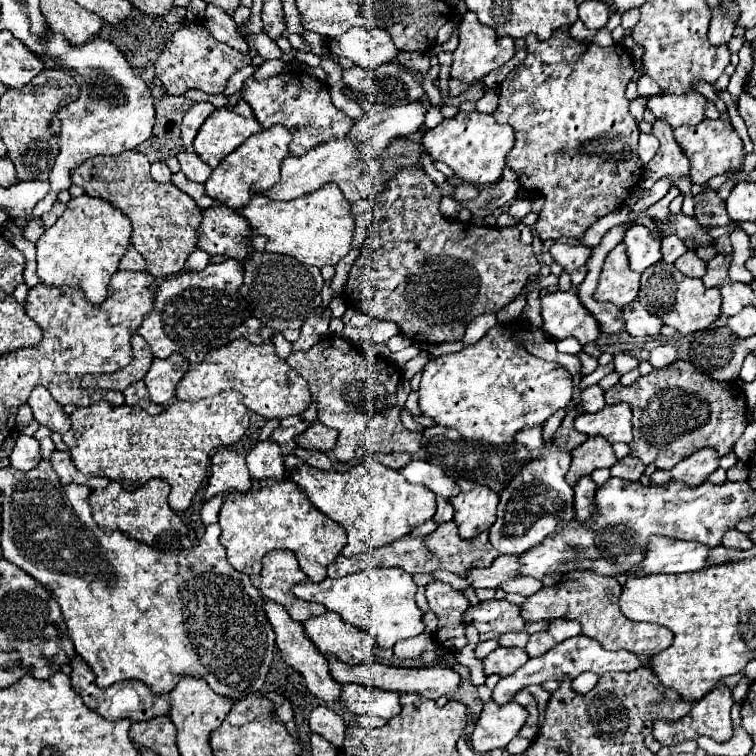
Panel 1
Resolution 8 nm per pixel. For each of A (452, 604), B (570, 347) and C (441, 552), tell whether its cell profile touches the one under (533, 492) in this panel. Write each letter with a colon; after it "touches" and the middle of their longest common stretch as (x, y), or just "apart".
A: apart
B: apart
C: touches (492, 544)

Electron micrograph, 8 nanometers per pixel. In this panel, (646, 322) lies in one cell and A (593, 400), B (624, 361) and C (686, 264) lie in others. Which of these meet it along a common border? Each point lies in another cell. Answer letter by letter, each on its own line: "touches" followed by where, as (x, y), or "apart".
A: apart
B: apart
C: apart

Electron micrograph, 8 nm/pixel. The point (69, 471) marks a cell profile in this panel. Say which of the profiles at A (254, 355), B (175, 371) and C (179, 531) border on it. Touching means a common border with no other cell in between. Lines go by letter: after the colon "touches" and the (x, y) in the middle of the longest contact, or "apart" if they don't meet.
A: apart
B: apart
C: touches (101, 487)

